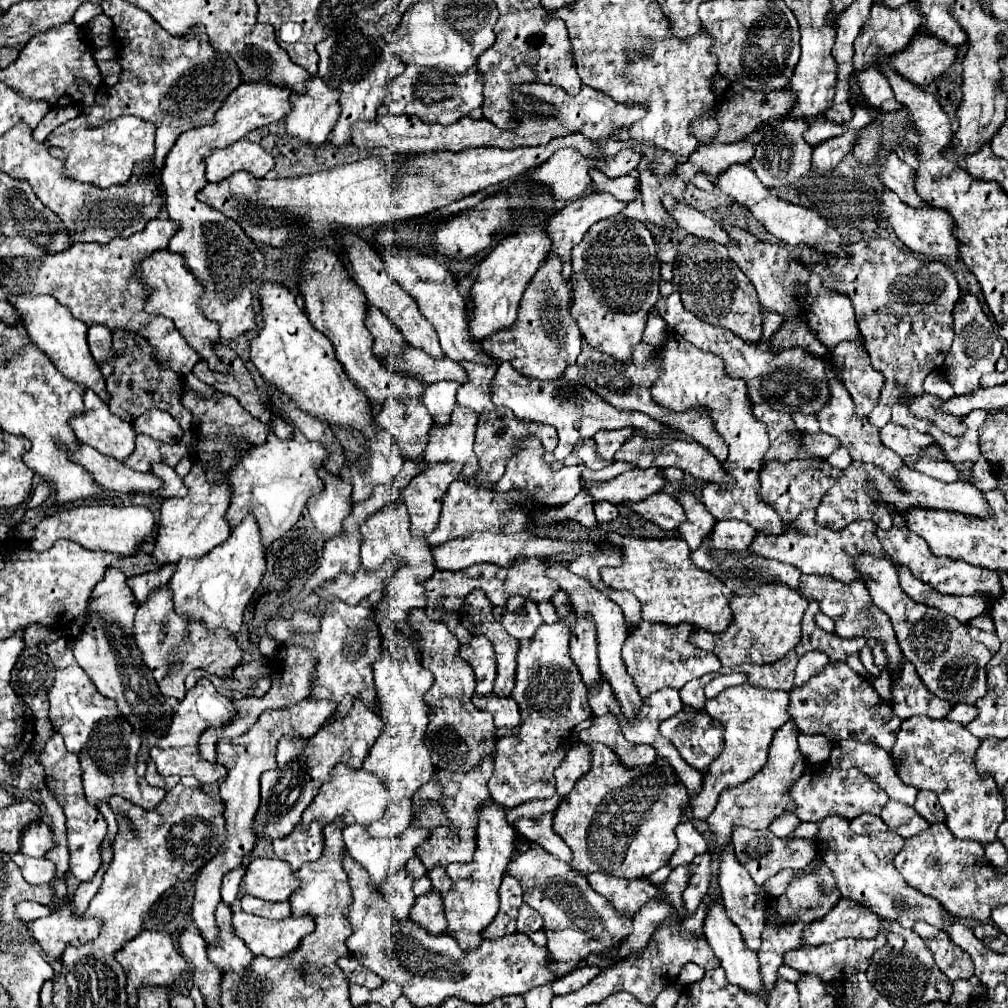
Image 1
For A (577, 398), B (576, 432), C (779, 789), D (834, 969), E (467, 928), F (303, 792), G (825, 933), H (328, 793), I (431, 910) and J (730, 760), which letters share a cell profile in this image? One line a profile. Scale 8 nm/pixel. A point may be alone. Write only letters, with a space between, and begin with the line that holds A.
A B
C
D
E
F
G
H
I
J

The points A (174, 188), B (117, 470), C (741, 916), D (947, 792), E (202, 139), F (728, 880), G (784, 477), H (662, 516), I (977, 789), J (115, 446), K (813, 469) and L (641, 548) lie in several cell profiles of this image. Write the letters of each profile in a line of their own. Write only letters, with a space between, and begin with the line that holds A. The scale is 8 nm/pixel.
A E
B
C F
D I
G K
H
J
L

